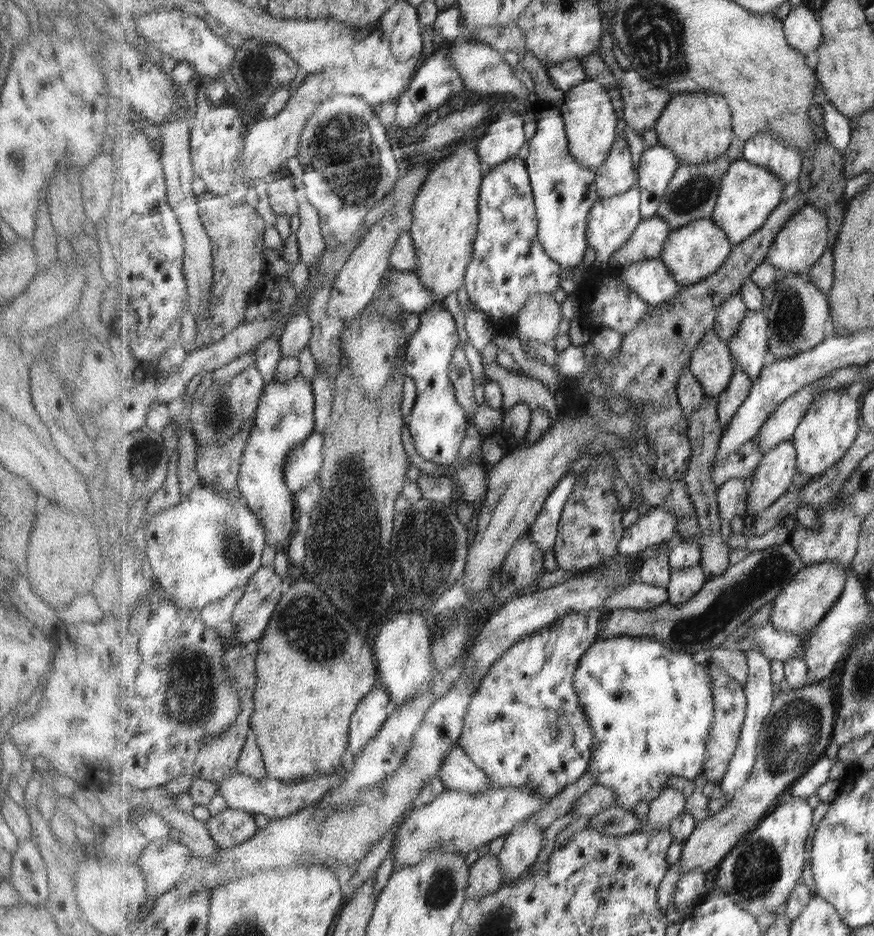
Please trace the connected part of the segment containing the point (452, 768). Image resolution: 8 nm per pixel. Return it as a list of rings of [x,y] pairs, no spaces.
[[[458,744],[445,755],[439,777],[447,789],[463,790],[473,795],[493,787],[485,771]]]

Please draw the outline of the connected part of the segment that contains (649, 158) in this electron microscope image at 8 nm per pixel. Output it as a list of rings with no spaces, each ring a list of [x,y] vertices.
[[[656,144],[644,148],[639,160],[637,182],[642,189],[641,216],[644,219],[657,217],[661,201],[681,165],[677,155],[666,146]]]

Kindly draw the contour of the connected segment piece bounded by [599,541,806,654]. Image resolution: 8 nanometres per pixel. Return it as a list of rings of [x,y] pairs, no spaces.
[[[788,541],[781,546],[751,551],[738,563],[729,566],[721,576],[709,578],[705,586],[685,604],[667,602],[657,610],[627,608],[611,612],[609,622],[600,624],[599,638],[643,635],[658,639],[678,652],[695,654],[703,650],[707,653],[727,641],[739,625],[747,623],[759,608],[763,608],[763,604],[773,602],[805,567],[805,561]]]

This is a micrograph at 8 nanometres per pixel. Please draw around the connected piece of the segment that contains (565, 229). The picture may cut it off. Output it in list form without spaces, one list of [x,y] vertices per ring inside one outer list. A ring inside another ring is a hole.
[[[547,108],[539,112],[536,129],[532,138],[527,142],[528,156],[525,159],[527,172],[530,174],[534,190],[534,202],[537,206],[539,220],[539,240],[551,258],[554,258],[562,268],[581,267],[585,260],[585,252],[589,250],[587,241],[587,222],[591,208],[600,200],[595,186],[596,171],[581,165],[569,150],[566,122],[560,108]]]

